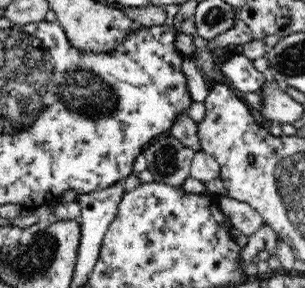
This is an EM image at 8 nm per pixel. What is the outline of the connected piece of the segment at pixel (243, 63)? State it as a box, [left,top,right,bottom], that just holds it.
[219,55,269,92]

